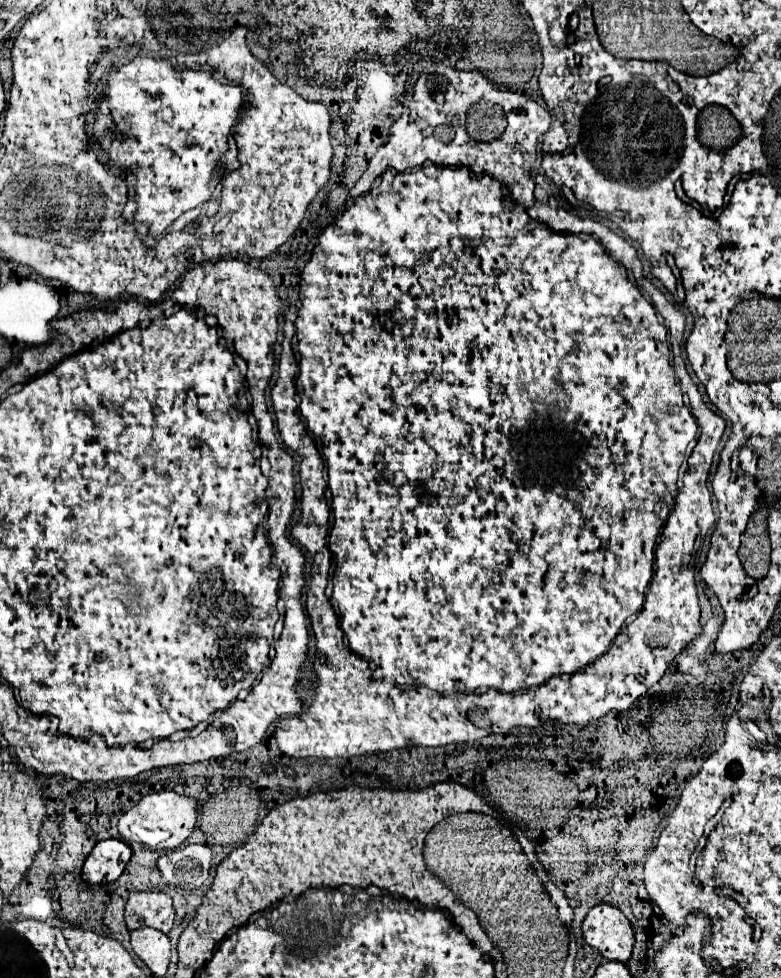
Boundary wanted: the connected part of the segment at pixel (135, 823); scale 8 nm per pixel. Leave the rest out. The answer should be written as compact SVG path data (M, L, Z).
M153 792L141 798L129 812L119 820L119 832L127 842L143 842L157 850L175 850L181 846L197 824L197 800L181 796L177 792Z

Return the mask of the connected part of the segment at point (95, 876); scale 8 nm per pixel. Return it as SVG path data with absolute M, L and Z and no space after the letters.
M101 840L83 866L83 880L87 880L89 884L117 880L123 874L131 854L131 846L121 840Z

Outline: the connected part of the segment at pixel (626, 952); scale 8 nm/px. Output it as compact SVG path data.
M597 904L583 922L585 942L599 950L607 960L629 962L635 944L635 932L619 908Z

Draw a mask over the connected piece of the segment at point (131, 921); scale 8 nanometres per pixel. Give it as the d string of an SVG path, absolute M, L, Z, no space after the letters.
M133 892L125 906L125 922L129 930L153 926L161 932L169 932L173 926L175 910L171 896L163 892Z

